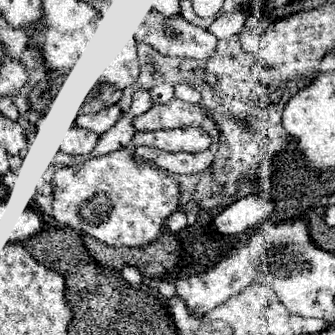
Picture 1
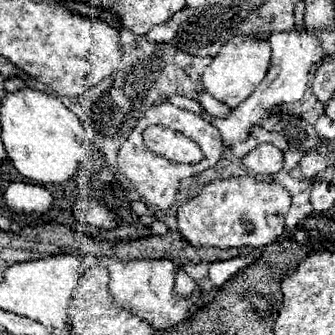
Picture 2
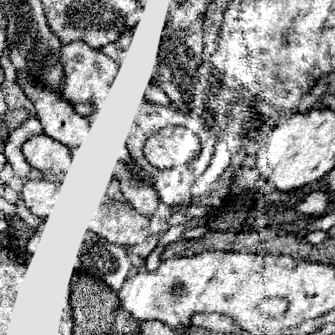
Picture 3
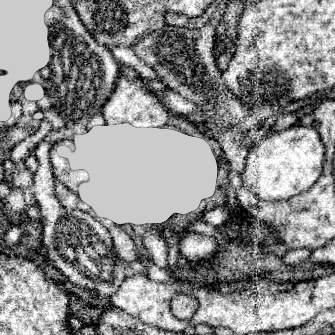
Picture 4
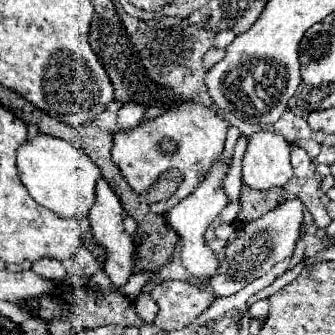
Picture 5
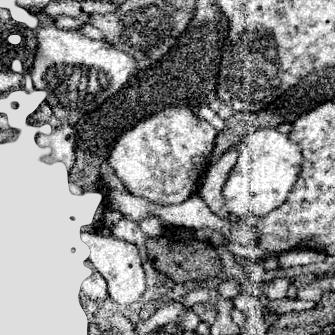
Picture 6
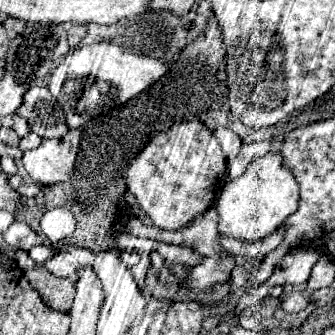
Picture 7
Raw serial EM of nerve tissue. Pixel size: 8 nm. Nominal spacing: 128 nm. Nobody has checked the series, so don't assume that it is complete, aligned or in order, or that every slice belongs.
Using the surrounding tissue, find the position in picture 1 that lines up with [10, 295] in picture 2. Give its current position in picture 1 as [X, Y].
[328, 295]

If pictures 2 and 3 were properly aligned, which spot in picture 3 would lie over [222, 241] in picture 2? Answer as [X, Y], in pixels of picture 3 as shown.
[121, 240]

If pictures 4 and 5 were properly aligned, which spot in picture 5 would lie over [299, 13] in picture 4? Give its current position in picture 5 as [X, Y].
[35, 13]

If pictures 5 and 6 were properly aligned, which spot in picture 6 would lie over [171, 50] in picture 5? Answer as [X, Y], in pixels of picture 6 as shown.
[152, 41]

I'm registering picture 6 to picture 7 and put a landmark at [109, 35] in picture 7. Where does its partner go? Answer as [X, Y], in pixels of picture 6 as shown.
[98, 28]

